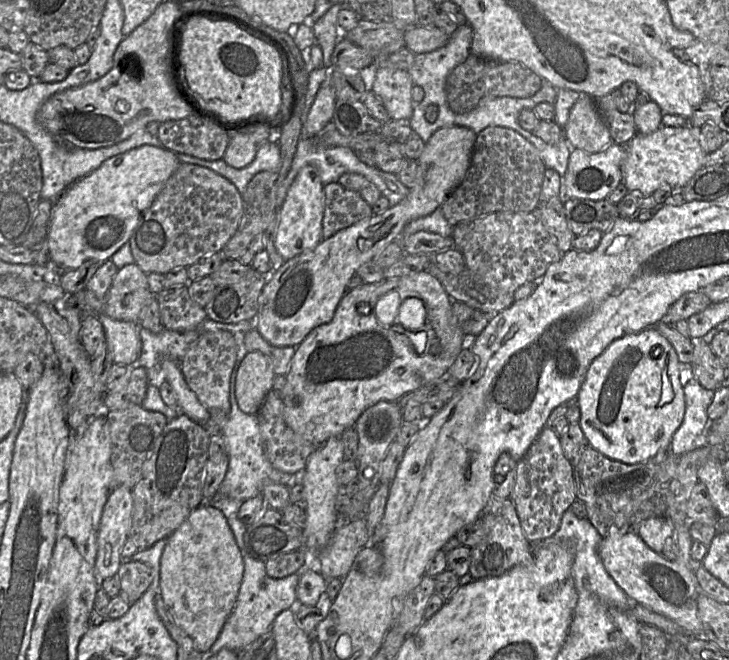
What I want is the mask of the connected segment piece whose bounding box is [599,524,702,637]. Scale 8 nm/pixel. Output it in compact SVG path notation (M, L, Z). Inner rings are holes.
M689 525L674 526L673 540L679 547L679 556L674 561L653 551L632 530L619 536L602 538L599 555L608 574L630 599L673 620L686 634L702 637L697 606L697 597L702 592L695 574L696 563L691 559Z

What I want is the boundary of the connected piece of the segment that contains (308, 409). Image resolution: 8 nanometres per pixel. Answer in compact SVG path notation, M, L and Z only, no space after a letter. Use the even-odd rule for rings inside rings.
M429 270L419 271L400 278L383 279L377 283L362 283L357 288L345 293L341 299L333 319L325 324L319 325L314 328L308 336L296 347L295 354L291 360L289 370L287 372L286 379L288 384L281 391L281 397L285 403L284 417L288 426L297 434L302 436L307 441L319 446L330 438L339 438L346 430L352 428L361 416L361 414L369 407L375 405L380 401L399 401L403 396L420 389L425 385L436 385L442 379L448 375L448 370L452 366L458 354L463 348L470 347L476 336L464 335L463 330L457 325L455 317L452 314L452 300L445 291L441 282L433 276ZM393 290L399 290L403 299L403 303L400 310L400 319L397 325L384 325L377 318L373 308L377 300L387 292ZM415 315L422 316L424 325L430 326L430 328L422 328L411 323ZM402 325L408 325L409 328L416 333L423 332L421 334L414 334L405 330Z

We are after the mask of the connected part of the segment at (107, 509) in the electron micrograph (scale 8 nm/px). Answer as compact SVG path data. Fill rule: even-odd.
M126 486L115 487L103 508L97 534L98 589L104 579L116 576L121 564L128 561L122 558L122 550L129 538L132 514L132 490Z

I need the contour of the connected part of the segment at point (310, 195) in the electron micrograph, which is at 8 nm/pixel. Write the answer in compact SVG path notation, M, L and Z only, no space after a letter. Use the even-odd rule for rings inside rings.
M306 165L289 187L276 217L275 245L285 261L314 249L324 239L322 232L324 209L324 185L319 172L315 166Z

